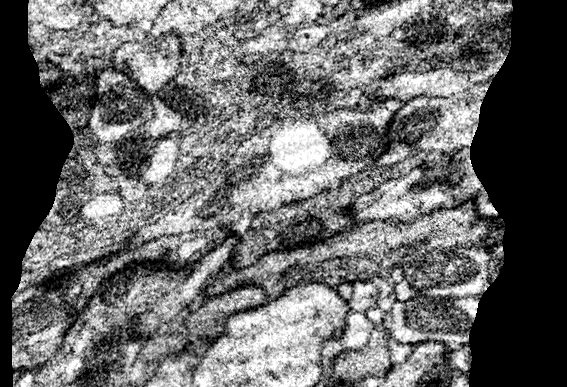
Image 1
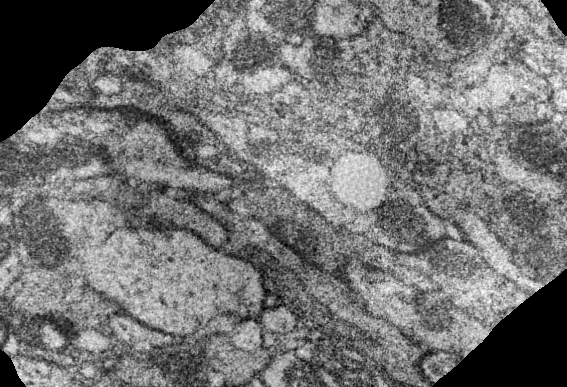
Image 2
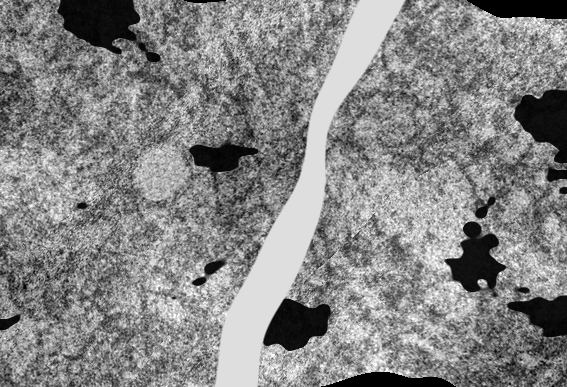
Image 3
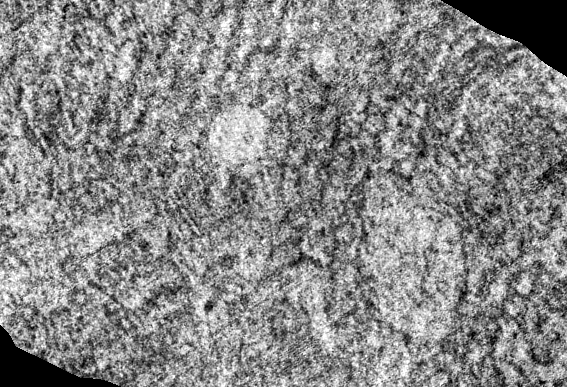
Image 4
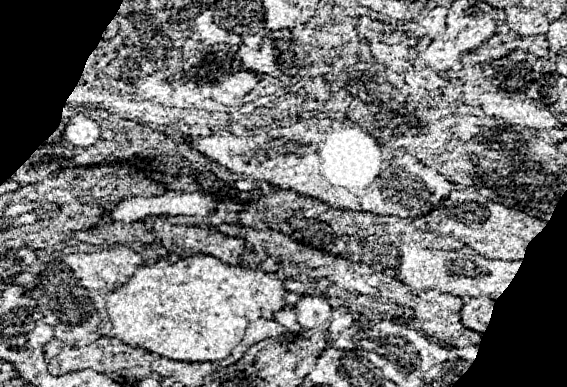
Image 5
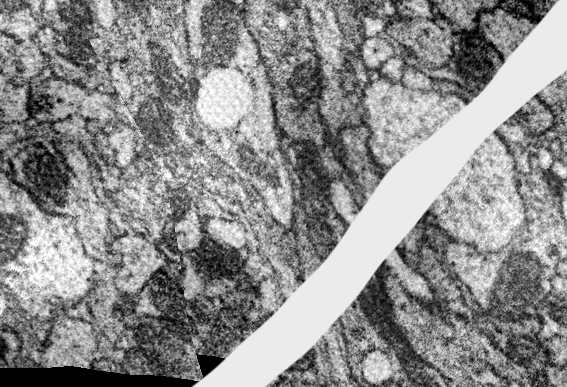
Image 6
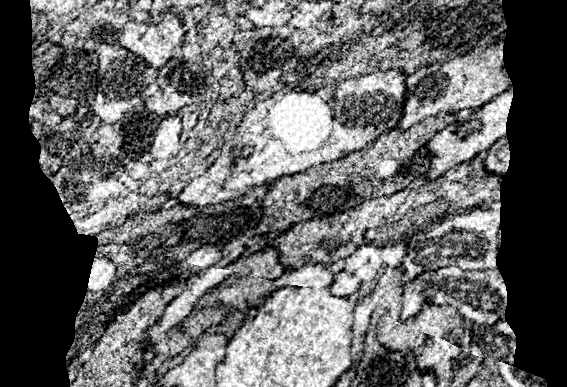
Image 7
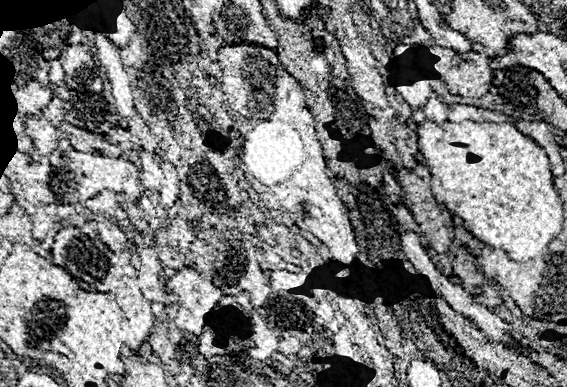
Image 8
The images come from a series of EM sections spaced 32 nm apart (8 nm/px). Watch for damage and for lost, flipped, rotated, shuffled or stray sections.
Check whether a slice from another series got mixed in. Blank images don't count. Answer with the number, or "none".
none

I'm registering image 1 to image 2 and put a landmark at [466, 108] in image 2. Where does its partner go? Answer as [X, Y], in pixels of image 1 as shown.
[307, 18]

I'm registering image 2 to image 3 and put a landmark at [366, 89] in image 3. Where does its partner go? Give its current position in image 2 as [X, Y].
[275, 366]

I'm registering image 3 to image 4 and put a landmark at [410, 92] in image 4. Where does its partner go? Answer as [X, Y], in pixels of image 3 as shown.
[297, 63]

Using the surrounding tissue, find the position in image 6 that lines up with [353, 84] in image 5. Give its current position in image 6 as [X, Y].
[160, 137]

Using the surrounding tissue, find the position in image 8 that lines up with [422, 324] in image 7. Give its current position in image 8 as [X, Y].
[474, 26]

